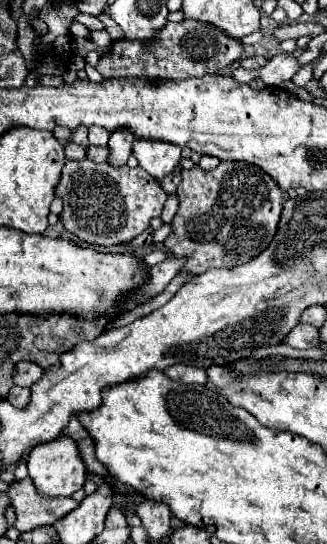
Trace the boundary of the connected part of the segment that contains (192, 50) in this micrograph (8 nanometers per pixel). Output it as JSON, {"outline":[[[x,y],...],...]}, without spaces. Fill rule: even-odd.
{"outline":[[[195,20],[183,22],[167,22],[155,38],[145,44],[141,40],[117,40],[111,48],[101,56],[97,62],[97,72],[103,78],[171,78],[171,80],[185,80],[185,78],[199,78],[205,74],[219,72],[229,64],[237,62],[243,52],[241,42],[229,40],[219,28],[211,24],[197,24]]]}

